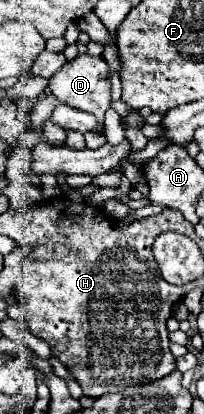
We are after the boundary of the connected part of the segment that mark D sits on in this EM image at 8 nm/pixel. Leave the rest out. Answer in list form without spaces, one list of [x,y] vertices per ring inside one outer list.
[[[77,55],[73,61],[67,61],[51,79],[49,79],[51,93],[65,105],[75,107],[79,111],[87,111],[97,117],[99,123],[103,123],[105,112],[111,106],[111,85],[107,81],[107,63],[103,57],[91,57],[91,55]]]

